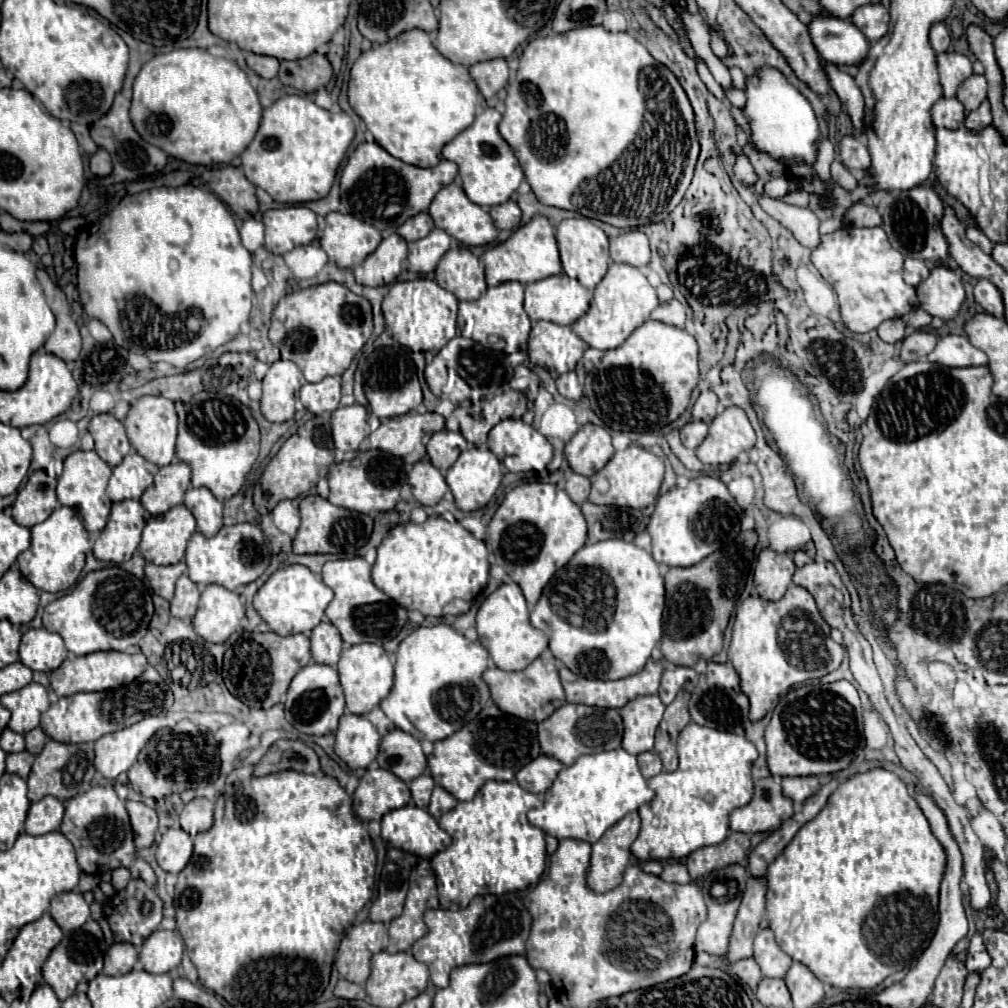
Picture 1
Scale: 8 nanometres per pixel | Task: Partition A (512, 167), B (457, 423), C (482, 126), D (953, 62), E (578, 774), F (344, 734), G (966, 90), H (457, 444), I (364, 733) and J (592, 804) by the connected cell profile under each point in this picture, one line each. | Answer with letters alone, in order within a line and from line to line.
A C
B
D
E J
F I
G
H

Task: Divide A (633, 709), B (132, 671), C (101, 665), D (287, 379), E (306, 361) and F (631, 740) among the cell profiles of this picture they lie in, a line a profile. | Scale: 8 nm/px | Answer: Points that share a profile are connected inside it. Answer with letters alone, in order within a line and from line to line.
A F
B C
D
E

